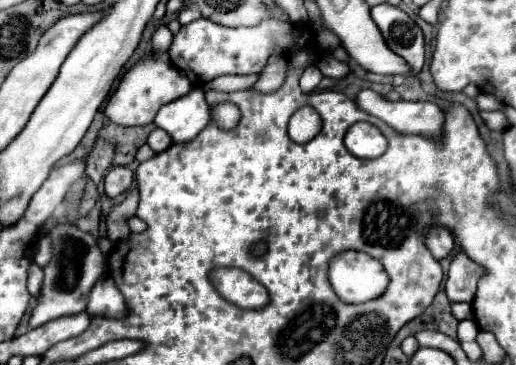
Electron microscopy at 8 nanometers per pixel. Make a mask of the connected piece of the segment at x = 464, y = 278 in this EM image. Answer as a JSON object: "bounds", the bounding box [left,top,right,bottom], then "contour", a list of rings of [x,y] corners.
{"bounds":[446,249,484,303],"contour":[[[462,249],[452,257],[448,279],[446,279],[446,295],[450,301],[466,299],[466,303],[474,301],[476,283],[484,275],[484,269],[474,263]]]}

